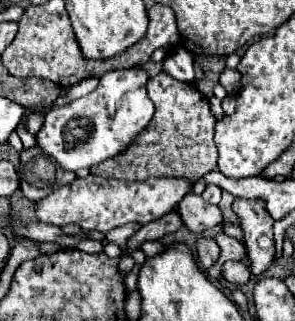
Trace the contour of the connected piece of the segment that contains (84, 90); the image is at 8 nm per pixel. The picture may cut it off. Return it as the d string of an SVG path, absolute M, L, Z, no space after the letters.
M90 77L90 79L80 81L80 83L76 83L74 87L68 89L68 95L66 95L66 97L58 97L58 101L56 101L52 107L60 107L60 105L70 103L70 101L76 99L76 97L88 95L88 93L92 93L92 89L96 89L96 85L98 85L98 79L96 79L96 77Z

